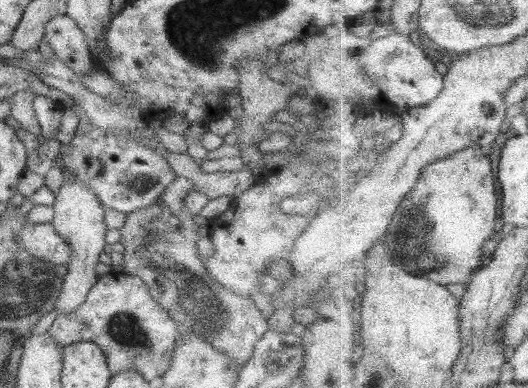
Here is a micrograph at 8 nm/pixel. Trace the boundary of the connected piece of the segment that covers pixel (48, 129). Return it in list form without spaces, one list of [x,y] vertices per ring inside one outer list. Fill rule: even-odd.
[[[34,95],[33,108],[40,126],[42,140],[57,139],[63,116],[63,105],[50,97]]]

